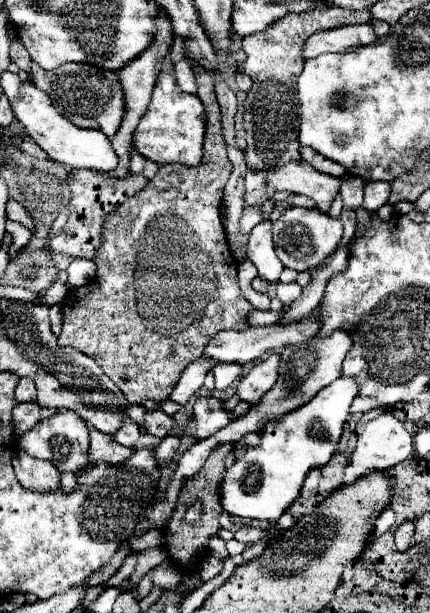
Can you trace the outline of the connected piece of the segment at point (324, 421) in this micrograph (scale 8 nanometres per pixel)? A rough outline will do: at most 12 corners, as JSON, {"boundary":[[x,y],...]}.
{"boundary":[[353,378],[269,422],[227,470],[221,506],[271,520],[337,450]]}

